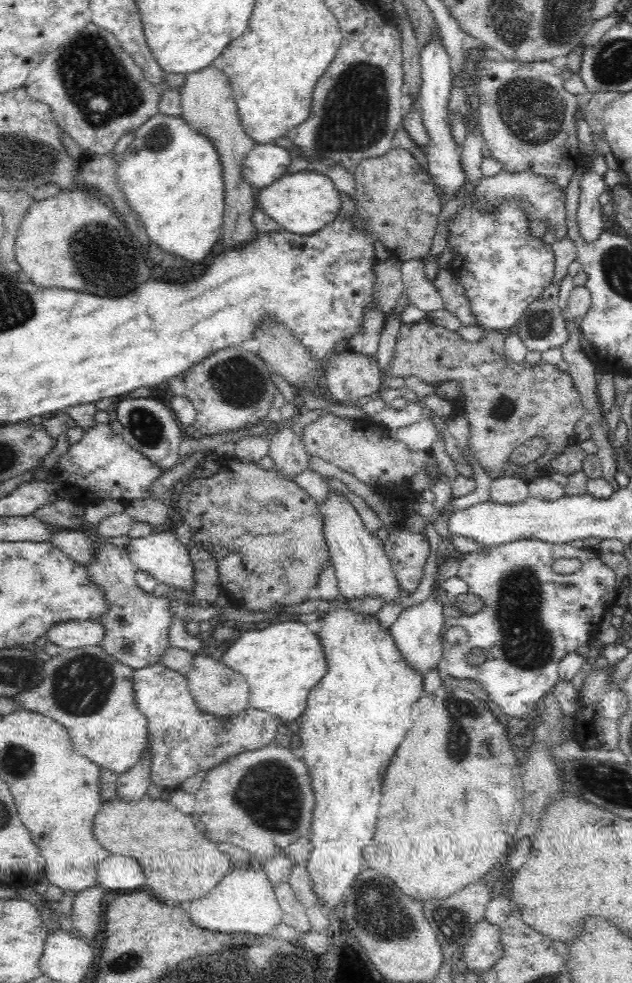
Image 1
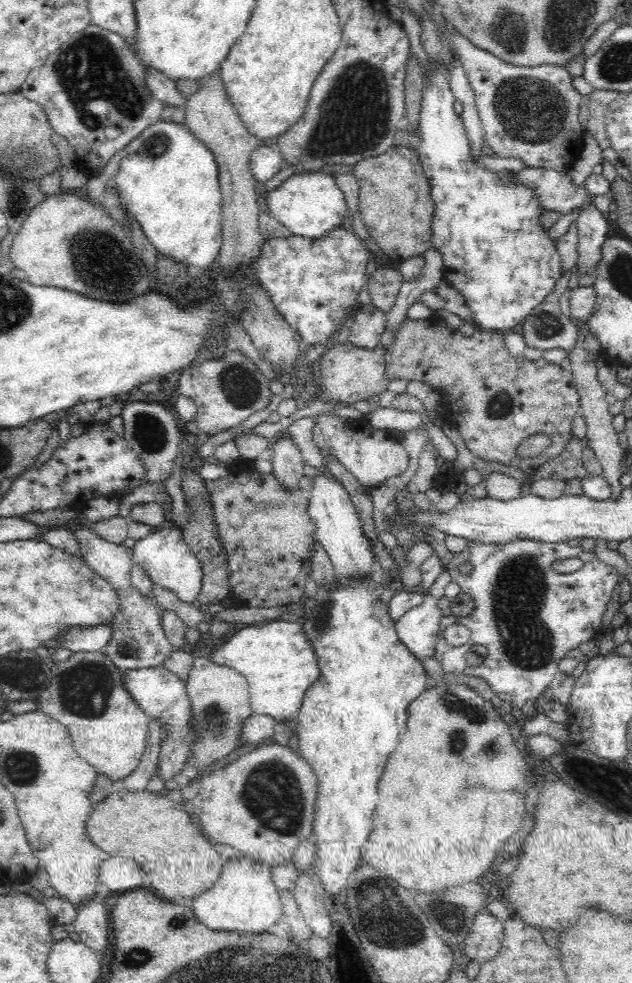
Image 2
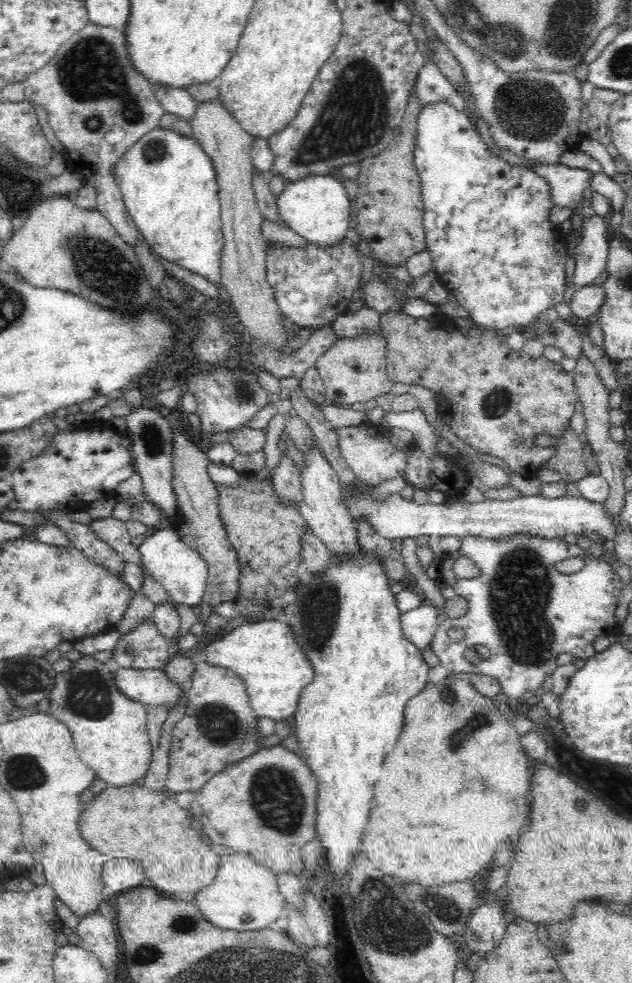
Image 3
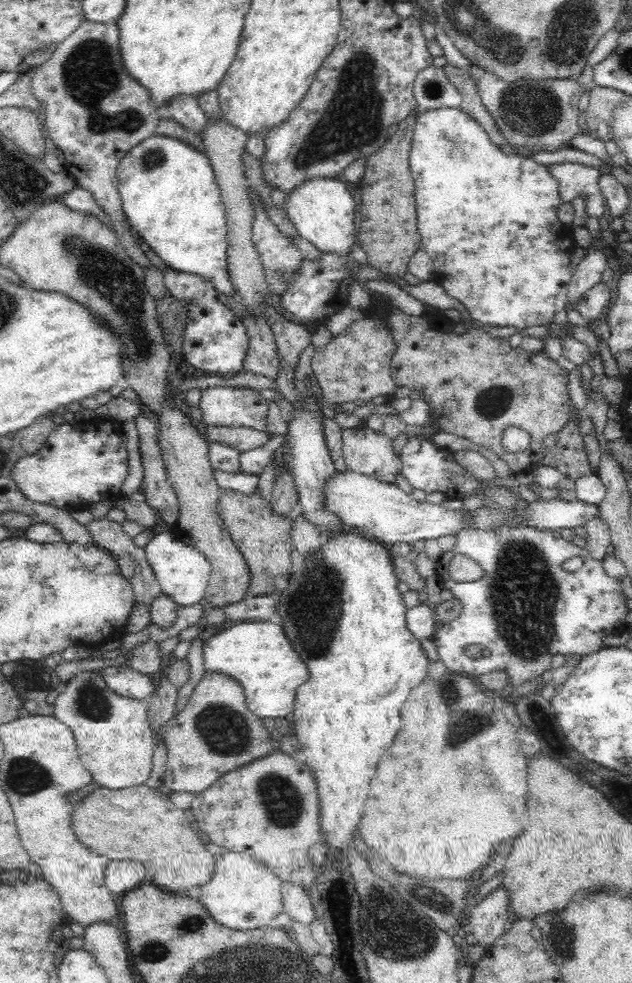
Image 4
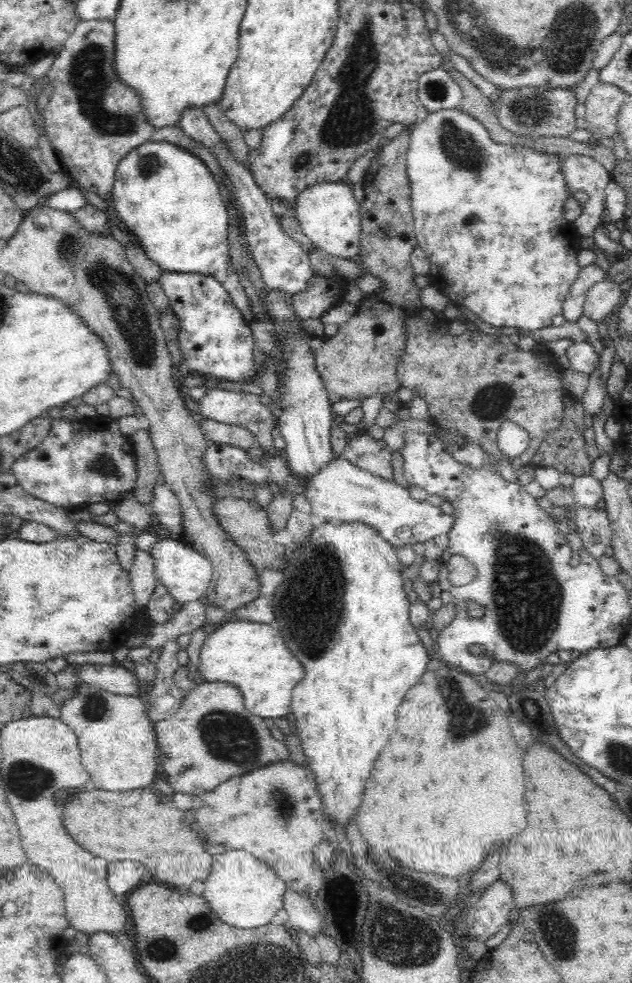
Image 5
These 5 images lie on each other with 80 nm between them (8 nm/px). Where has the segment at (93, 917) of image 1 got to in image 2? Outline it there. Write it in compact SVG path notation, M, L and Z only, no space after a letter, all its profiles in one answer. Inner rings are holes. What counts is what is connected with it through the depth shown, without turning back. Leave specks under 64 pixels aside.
M95 893L86 898L76 908L76 920L74 920L74 931L80 935L81 941L100 956L110 948L108 940L108 910L104 906L104 896Z

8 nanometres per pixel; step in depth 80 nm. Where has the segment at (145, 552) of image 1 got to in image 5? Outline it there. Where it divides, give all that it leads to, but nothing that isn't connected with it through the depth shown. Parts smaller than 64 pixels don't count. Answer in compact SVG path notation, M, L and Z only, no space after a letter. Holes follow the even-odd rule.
M170 537L158 540L151 546L149 553L154 563L156 579L173 596L174 602L178 604L188 604L199 601L210 586L212 576L211 562L192 547L184 544L179 539Z

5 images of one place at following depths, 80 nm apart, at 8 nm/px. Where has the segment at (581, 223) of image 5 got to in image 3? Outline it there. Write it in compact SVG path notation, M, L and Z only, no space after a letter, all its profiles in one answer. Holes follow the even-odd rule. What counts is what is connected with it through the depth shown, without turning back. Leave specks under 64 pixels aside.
M532 165L530 171L548 183L552 207L576 210L580 203L590 204L594 213L604 216L613 206L608 199L590 189L591 172L566 165Z

